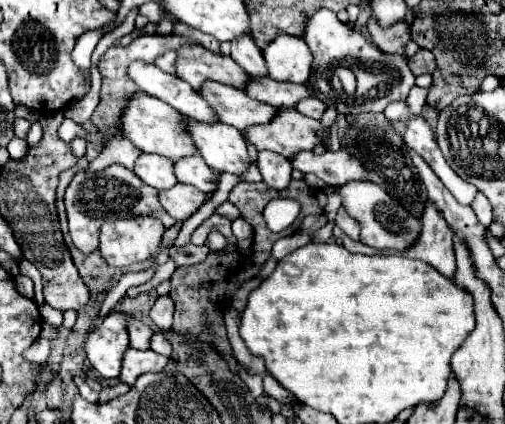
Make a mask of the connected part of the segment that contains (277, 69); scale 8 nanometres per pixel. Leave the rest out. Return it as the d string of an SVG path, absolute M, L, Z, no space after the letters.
M279 35L279 39L275 39L263 53L271 79L307 83L311 75L313 55L303 39Z

